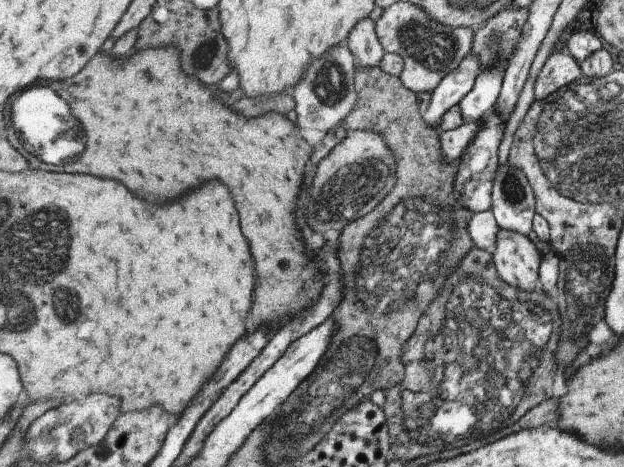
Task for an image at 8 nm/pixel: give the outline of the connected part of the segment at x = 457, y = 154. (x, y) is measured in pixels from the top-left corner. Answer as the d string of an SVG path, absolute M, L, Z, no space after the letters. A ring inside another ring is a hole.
M481 119L479 123L475 125L465 125L465 127L459 127L455 131L445 131L441 133L441 153L445 157L447 163L457 163L457 161L463 161L463 155L467 153L469 145L473 145L477 133L481 131L485 119Z

